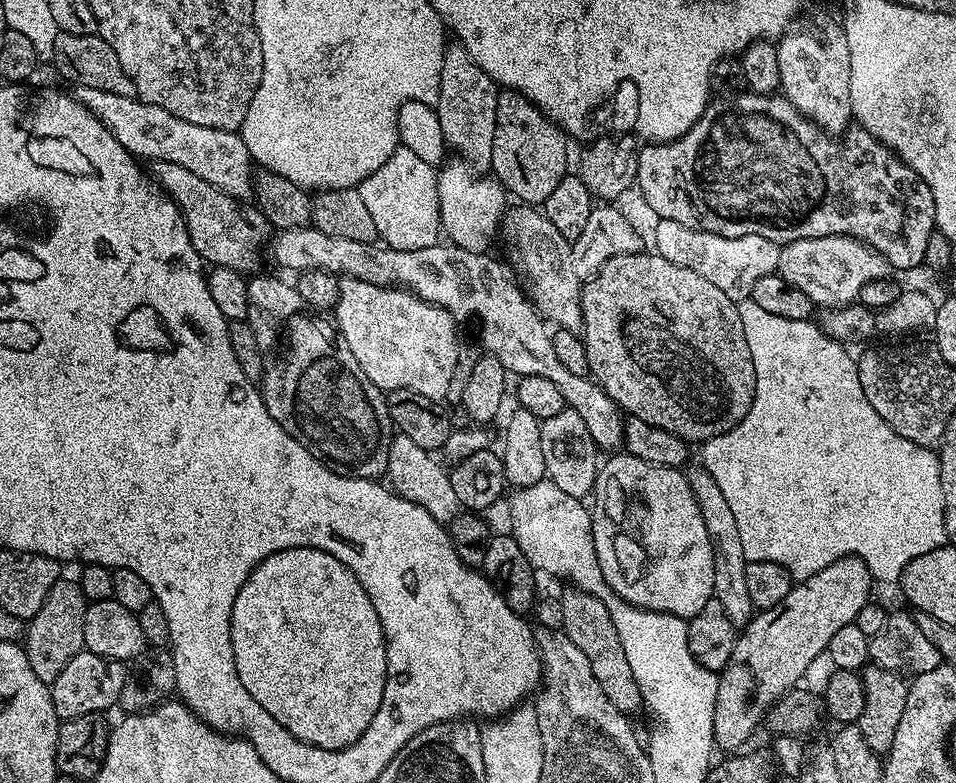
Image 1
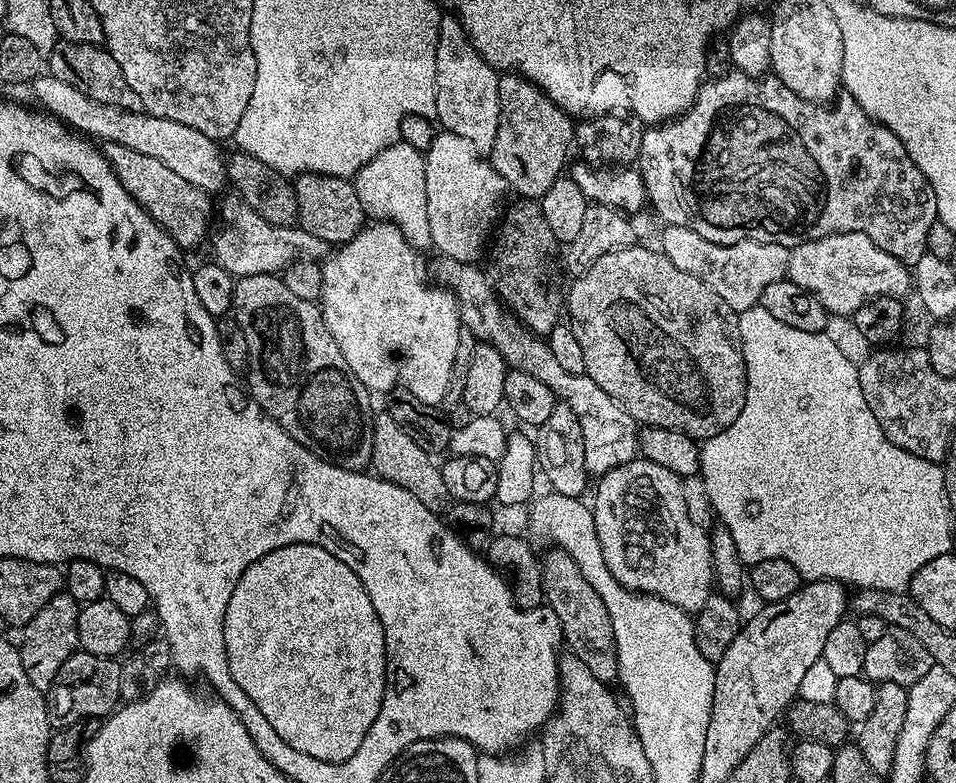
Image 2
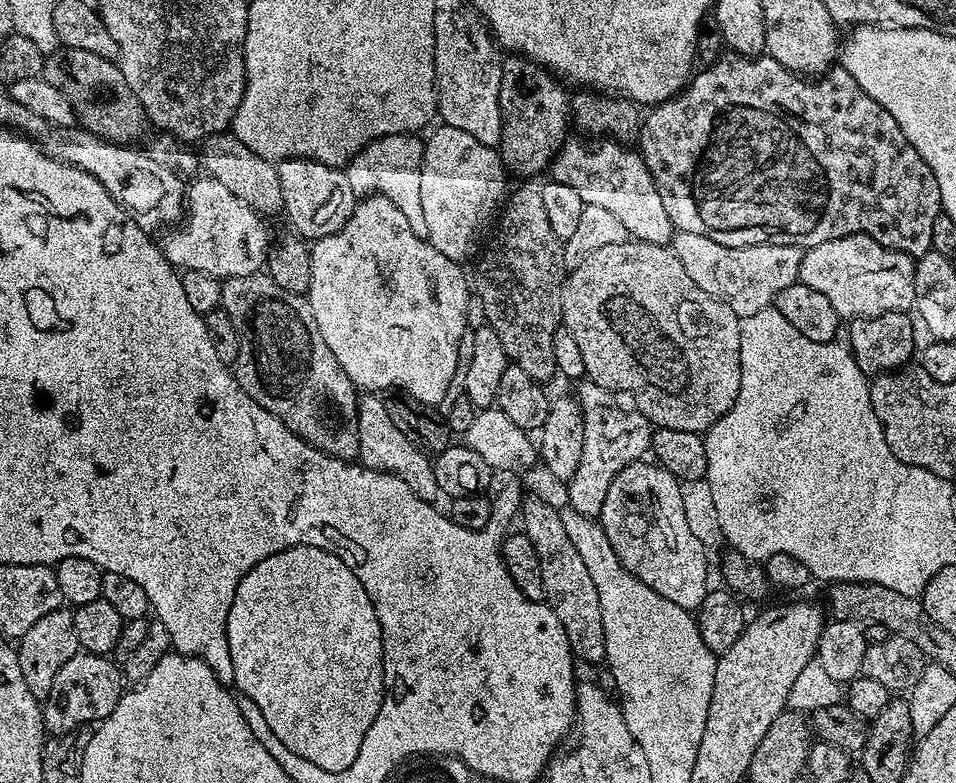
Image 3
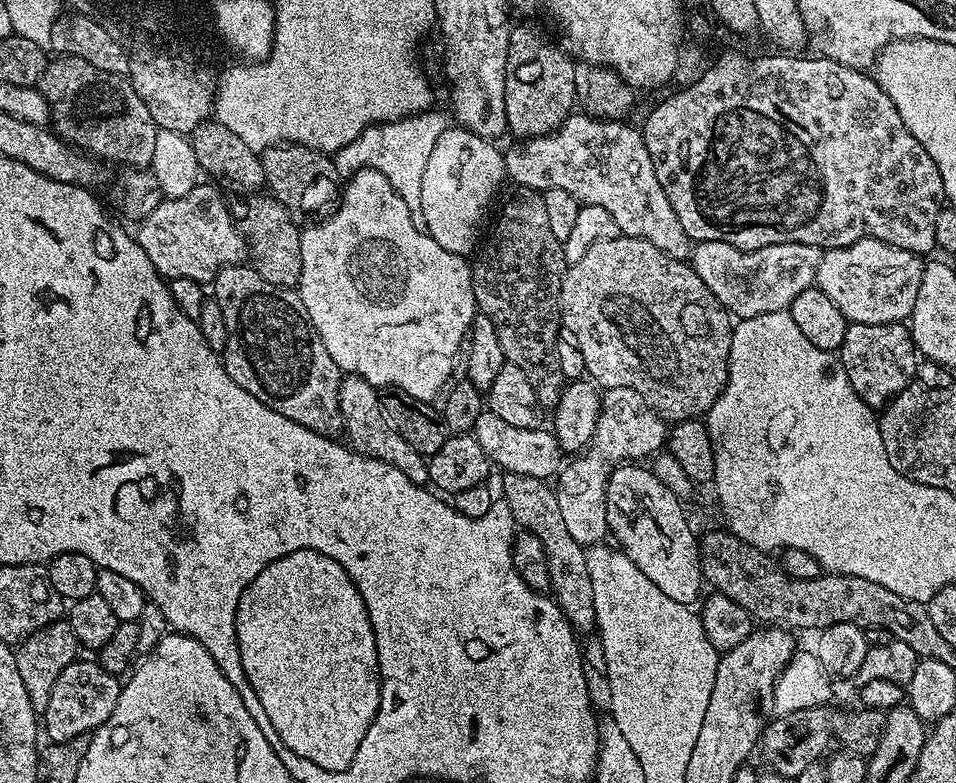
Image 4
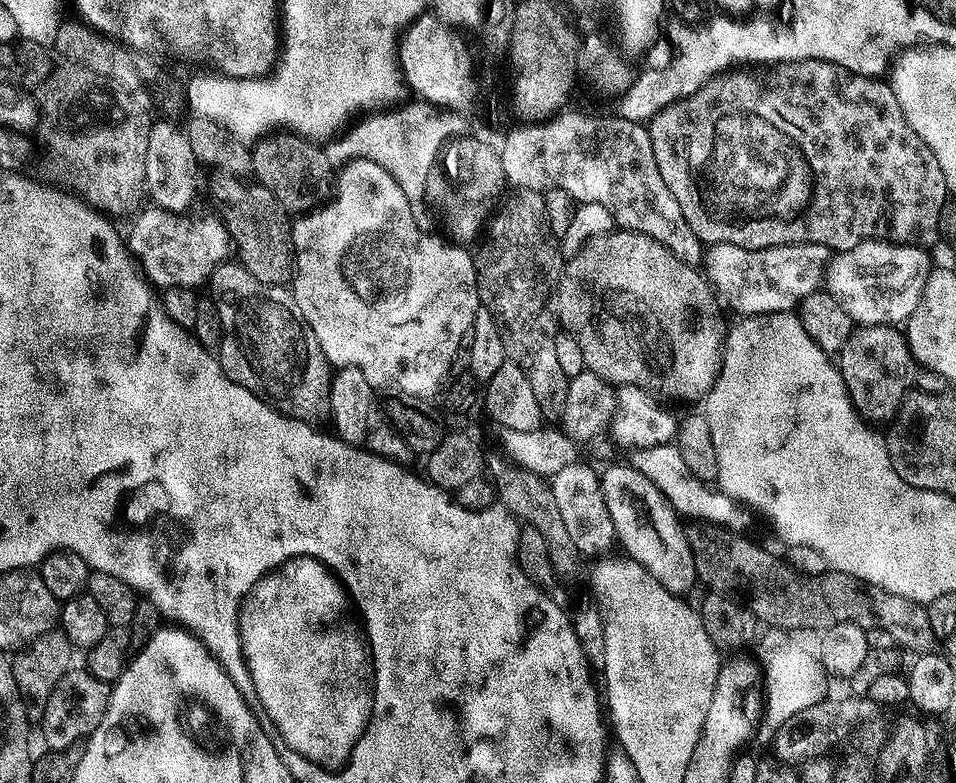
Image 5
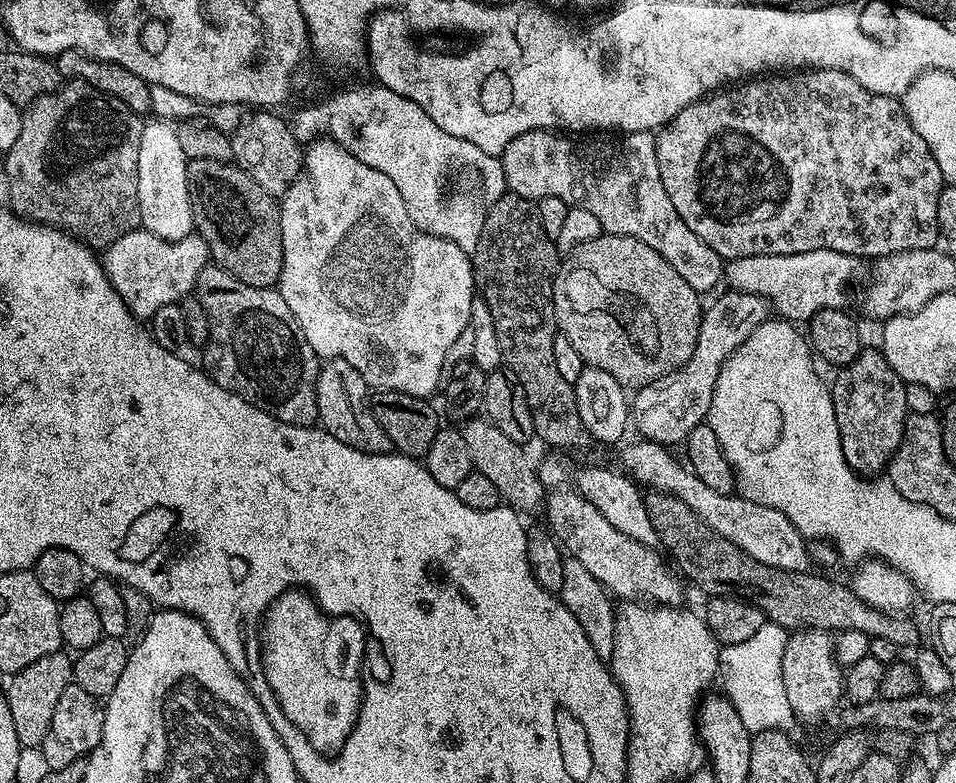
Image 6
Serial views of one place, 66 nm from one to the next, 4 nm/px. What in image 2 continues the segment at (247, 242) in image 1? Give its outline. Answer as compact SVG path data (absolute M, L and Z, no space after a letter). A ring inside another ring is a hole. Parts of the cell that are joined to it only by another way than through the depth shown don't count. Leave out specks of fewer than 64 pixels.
M105 143L102 151L104 157L108 159L108 165L114 170L114 174L122 182L124 189L149 212L156 223L161 224L170 233L174 242L180 245L181 249L196 248L203 240L205 243L210 232L208 223L211 222L212 216L214 220L213 197L209 193L190 182L186 182L186 178L181 178L179 174L174 174L174 170L170 170L170 166L162 166L162 162L158 162L158 158L150 158L147 154L138 154L138 150L130 150L130 146Z

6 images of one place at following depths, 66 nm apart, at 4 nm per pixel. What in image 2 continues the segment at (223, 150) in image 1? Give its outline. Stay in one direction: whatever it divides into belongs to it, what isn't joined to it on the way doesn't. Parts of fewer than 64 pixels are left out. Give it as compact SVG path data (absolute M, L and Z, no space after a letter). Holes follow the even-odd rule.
M41 74L30 85L32 96L39 107L49 116L63 121L77 133L85 137L97 136L100 142L130 146L130 150L138 150L138 154L147 154L150 158L158 158L162 166L170 166L174 174L186 178L194 186L204 192L216 194L226 184L225 153L220 153L221 145L215 140L206 138L199 130L190 126L182 126L182 122L170 122L170 118L158 118L146 111L128 112L118 106L110 106L82 94L70 82L62 82L62 78L54 78Z

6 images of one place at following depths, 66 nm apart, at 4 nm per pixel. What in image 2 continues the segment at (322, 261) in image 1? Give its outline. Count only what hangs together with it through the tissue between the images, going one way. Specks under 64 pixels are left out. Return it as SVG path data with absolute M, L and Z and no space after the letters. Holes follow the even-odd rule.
M236 194L226 197L221 208L219 205L218 216L219 219L220 216L224 219L224 225L217 232L215 229L211 233L211 259L218 266L222 266L233 278L254 274L266 274L267 276L280 274L294 260L320 262L329 255L328 240L318 238L299 226L271 225ZM441 259L440 276L443 287L453 292L456 296L456 302L460 306L460 319L463 327L468 328L472 332L476 332L476 340L493 344L495 348L502 354L502 358L508 363L509 369L519 370L526 374L534 374L534 378L538 378L538 382L546 382L546 386L550 386L552 391L566 406L570 406L570 410L574 410L574 414L578 418L578 426L582 426L582 442L586 446L586 470L589 477L599 478L605 476L610 470L614 470L618 466L622 466L626 462L637 459L640 451L640 428L632 415L625 410L617 400L610 398L610 394L606 394L606 390L602 390L602 386L598 386L598 382L594 382L589 376L584 374L566 374L566 370L562 370L562 366L554 359L554 354L550 354L547 343L537 333L529 332L511 312L502 303L491 279L484 277L484 272L480 266L476 264L463 264L457 260Z

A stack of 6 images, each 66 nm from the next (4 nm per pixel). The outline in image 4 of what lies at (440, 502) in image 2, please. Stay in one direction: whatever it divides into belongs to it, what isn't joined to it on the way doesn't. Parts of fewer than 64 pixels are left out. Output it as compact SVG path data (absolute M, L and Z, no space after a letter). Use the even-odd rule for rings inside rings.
M348 374L341 379L340 413L344 419L343 431L346 436L348 432L347 443L363 456L381 460L402 470L402 474L406 474L406 478L410 478L410 482L427 485L427 459L421 452L414 450L414 446L410 446L410 442L406 442L406 438L402 438L402 434L398 434L395 426L388 421L388 416L380 405L380 398L381 393L378 389L360 376Z

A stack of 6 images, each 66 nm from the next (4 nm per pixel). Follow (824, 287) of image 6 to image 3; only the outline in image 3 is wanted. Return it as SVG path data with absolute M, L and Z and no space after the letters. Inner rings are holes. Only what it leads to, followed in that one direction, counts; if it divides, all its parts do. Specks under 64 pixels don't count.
M676 232L672 237L671 250L682 262L686 274L698 285L698 290L706 290L718 302L730 306L738 317L758 314L758 310L769 307L786 286L797 283L800 263L804 257L801 249L790 246L759 244L758 246L722 246L714 238L702 234Z

